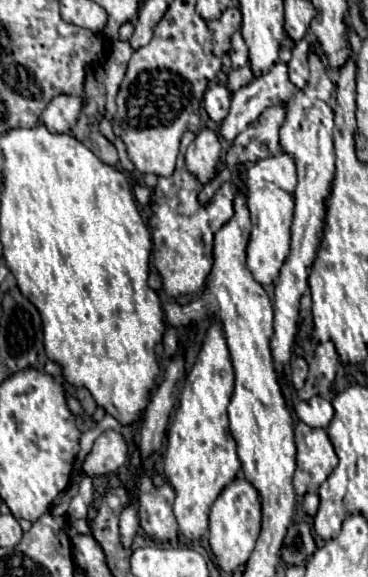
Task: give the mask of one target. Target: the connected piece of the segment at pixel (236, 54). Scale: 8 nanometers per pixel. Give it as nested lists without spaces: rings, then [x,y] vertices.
[[[238,31],[232,35],[232,47],[230,47],[228,55],[232,59],[232,69],[244,67],[248,63],[248,47],[246,47],[246,43]]]

